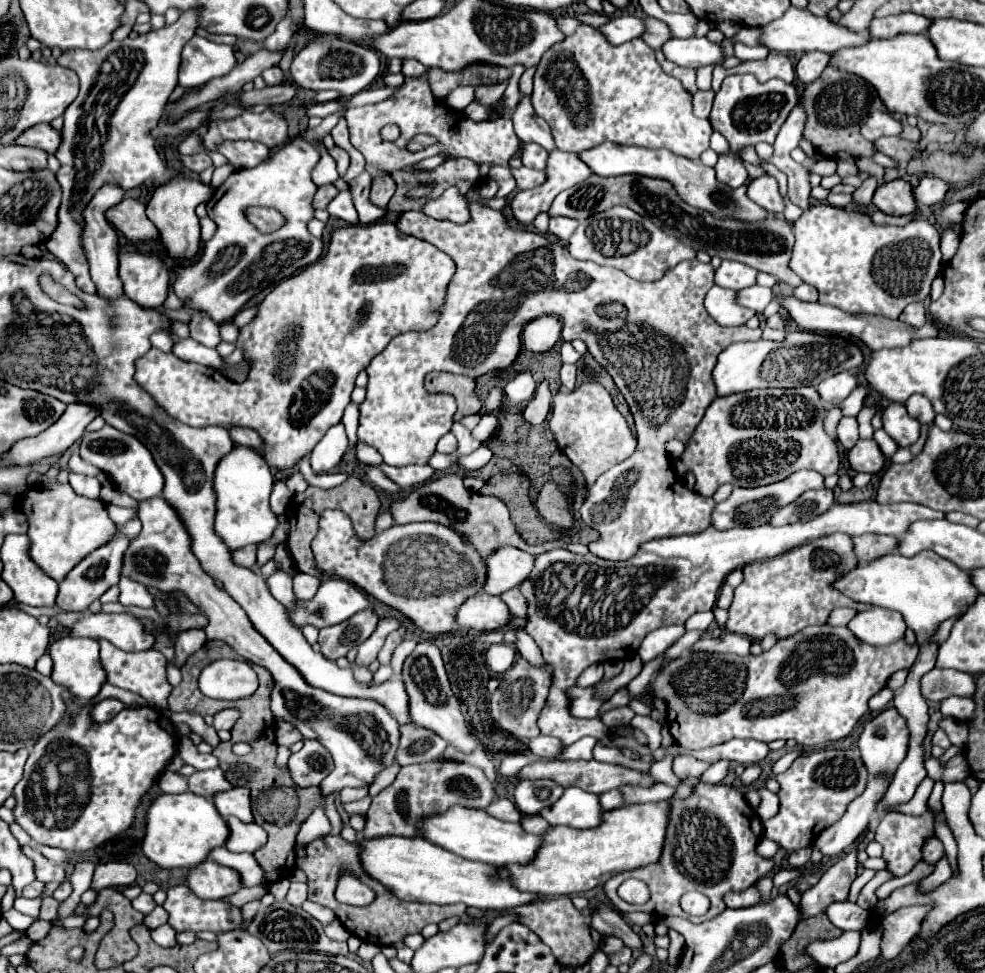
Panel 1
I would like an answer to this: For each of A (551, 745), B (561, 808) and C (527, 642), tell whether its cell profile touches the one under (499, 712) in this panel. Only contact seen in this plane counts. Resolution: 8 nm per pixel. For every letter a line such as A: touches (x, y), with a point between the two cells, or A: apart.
A: touches (532, 737)
B: apart
C: touches (533, 665)

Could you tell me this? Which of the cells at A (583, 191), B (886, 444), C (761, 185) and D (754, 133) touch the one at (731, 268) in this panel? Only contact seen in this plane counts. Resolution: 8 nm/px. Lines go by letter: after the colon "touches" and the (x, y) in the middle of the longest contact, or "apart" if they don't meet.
A: touches (742, 263)
B: apart
C: apart
D: apart

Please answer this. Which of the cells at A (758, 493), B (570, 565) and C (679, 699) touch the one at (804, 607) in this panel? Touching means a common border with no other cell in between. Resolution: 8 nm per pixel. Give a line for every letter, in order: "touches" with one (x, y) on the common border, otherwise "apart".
A: apart
B: touches (798, 545)
C: touches (802, 629)

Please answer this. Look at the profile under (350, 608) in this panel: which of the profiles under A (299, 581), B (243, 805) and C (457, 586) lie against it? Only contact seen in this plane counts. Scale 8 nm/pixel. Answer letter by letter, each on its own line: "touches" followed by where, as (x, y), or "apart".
A: touches (314, 594)
B: apart
C: touches (352, 583)

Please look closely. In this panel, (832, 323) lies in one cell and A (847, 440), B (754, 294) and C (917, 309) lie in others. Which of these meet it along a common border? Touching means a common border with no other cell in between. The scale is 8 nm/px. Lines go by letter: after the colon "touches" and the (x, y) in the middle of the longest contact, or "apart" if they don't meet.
A: apart
B: touches (768, 304)
C: touches (913, 325)

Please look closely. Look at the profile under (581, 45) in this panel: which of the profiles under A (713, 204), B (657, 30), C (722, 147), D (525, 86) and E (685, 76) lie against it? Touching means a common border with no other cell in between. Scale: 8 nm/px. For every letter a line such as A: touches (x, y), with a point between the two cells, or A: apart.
A: touches (643, 146)
B: touches (648, 44)
C: touches (710, 137)
D: touches (533, 81)
E: touches (674, 77)

